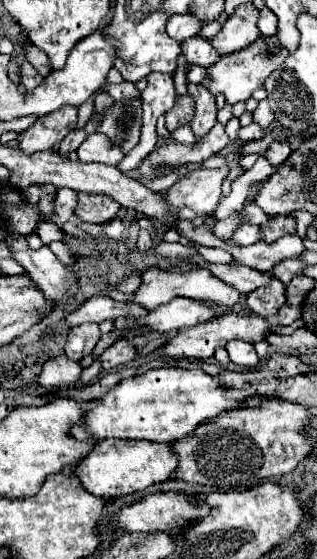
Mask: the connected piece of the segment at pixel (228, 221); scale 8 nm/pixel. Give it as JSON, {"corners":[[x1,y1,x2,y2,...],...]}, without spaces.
{"corners":[[237,210,237,212,233,212,233,214,229,214,227,218,223,218,223,220,219,220,217,224,215,224,215,234,219,236,219,238,231,238,233,236,233,232,243,224,243,220,241,220,241,210]]}

